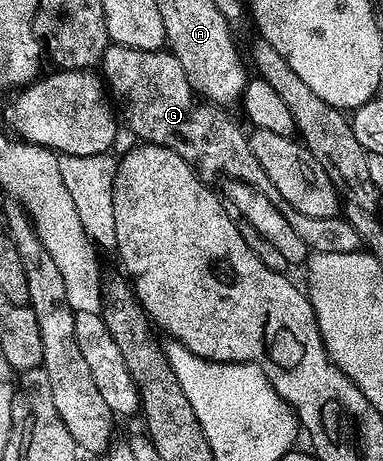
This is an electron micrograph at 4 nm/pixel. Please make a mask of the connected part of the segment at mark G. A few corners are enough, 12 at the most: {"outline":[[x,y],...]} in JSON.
{"outline":[[108,44],[101,76],[140,142],[249,183],[311,253],[353,253],[346,216],[301,215],[226,108],[171,52]]}

